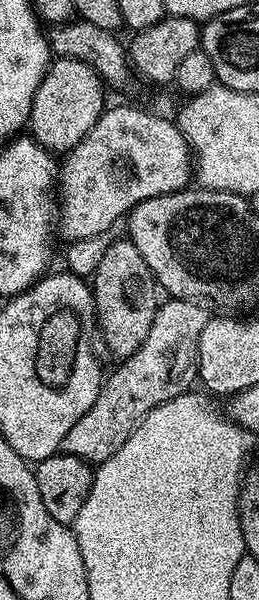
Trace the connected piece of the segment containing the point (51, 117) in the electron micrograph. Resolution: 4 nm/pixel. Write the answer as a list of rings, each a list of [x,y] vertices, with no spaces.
[[[72,57],[52,60],[33,95],[29,122],[30,136],[55,155],[63,155],[74,150],[75,145],[81,143],[81,139],[85,139],[87,132],[103,114],[103,89],[105,90],[103,78],[96,69],[84,61]]]

